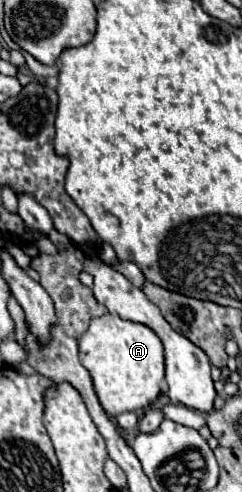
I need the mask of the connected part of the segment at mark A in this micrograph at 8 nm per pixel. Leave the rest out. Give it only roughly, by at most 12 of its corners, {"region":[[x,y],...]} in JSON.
{"region":[[93,318],[79,340],[109,416],[161,392],[163,344],[145,324]]}

